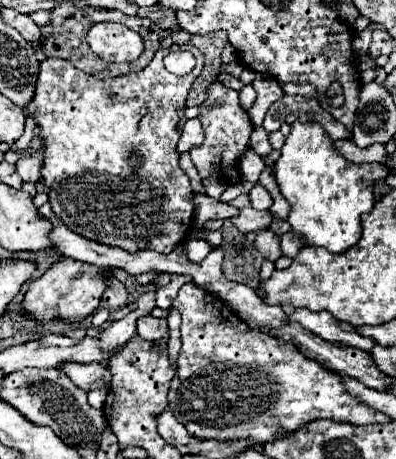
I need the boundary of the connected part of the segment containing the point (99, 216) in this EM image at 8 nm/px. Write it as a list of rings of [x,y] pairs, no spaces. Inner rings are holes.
[[[175,44],[173,50],[187,50],[187,52],[191,52],[197,58],[197,66],[193,68],[191,74],[187,74],[187,76],[175,76],[175,74],[171,74],[163,66],[163,58],[171,52],[171,50],[165,50],[165,48],[159,48],[157,50],[155,58],[149,62],[147,68],[143,68],[139,72],[133,72],[133,74],[127,74],[127,76],[115,76],[115,78],[95,78],[95,76],[89,76],[85,72],[79,72],[71,64],[67,64],[67,60],[47,58],[45,62],[41,62],[41,72],[39,72],[39,78],[37,78],[35,100],[25,108],[25,112],[29,112],[37,120],[39,128],[41,128],[43,152],[45,152],[45,164],[43,164],[41,174],[43,174],[45,186],[49,188],[49,204],[51,204],[55,216],[61,218],[61,222],[69,230],[73,230],[73,232],[89,238],[89,240],[95,240],[95,242],[101,242],[101,244],[109,244],[109,246],[119,246],[119,248],[129,250],[129,252],[155,250],[155,252],[161,252],[161,254],[173,252],[177,246],[181,246],[189,238],[189,232],[193,232],[193,210],[195,210],[195,204],[193,204],[193,188],[191,188],[191,182],[189,182],[187,174],[179,166],[179,154],[175,150],[177,148],[177,142],[181,138],[181,132],[177,130],[177,126],[181,122],[179,116],[177,116],[177,110],[185,106],[189,88],[191,88],[193,80],[199,76],[199,72],[203,70],[205,56],[195,46],[177,46]]]

